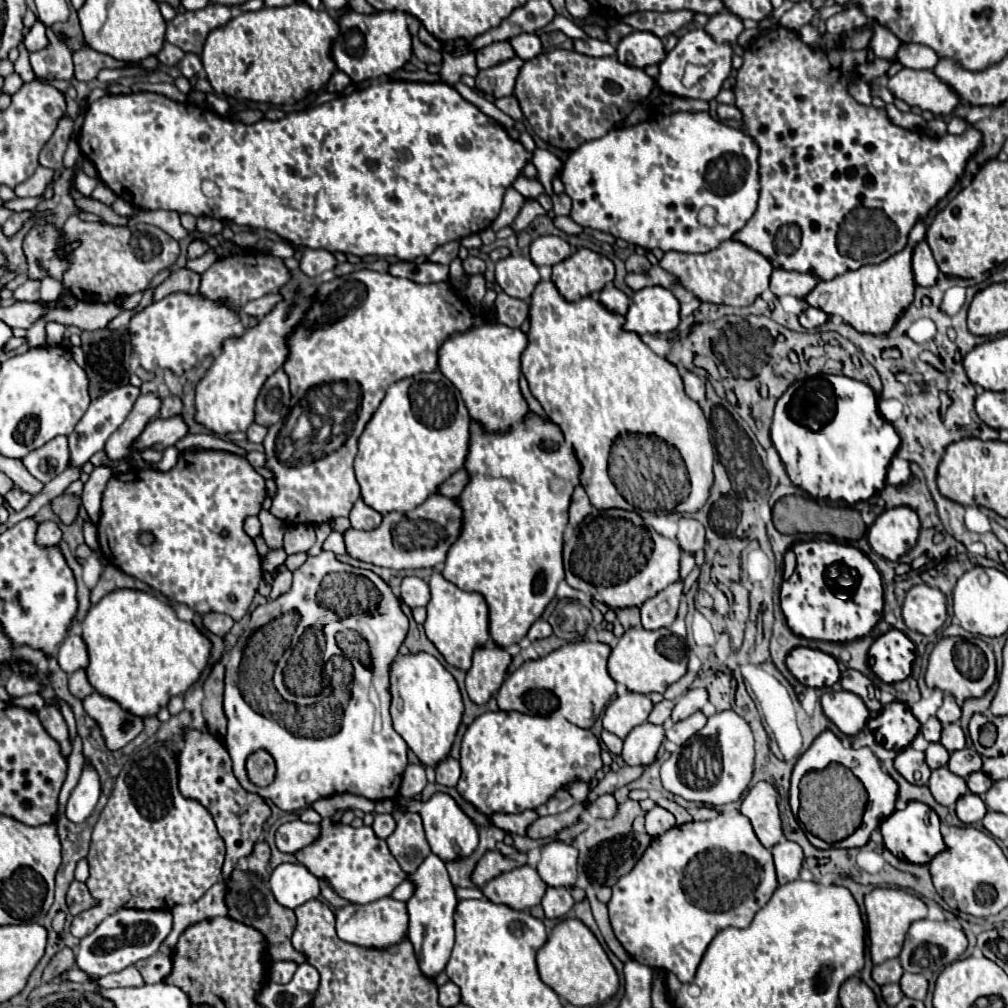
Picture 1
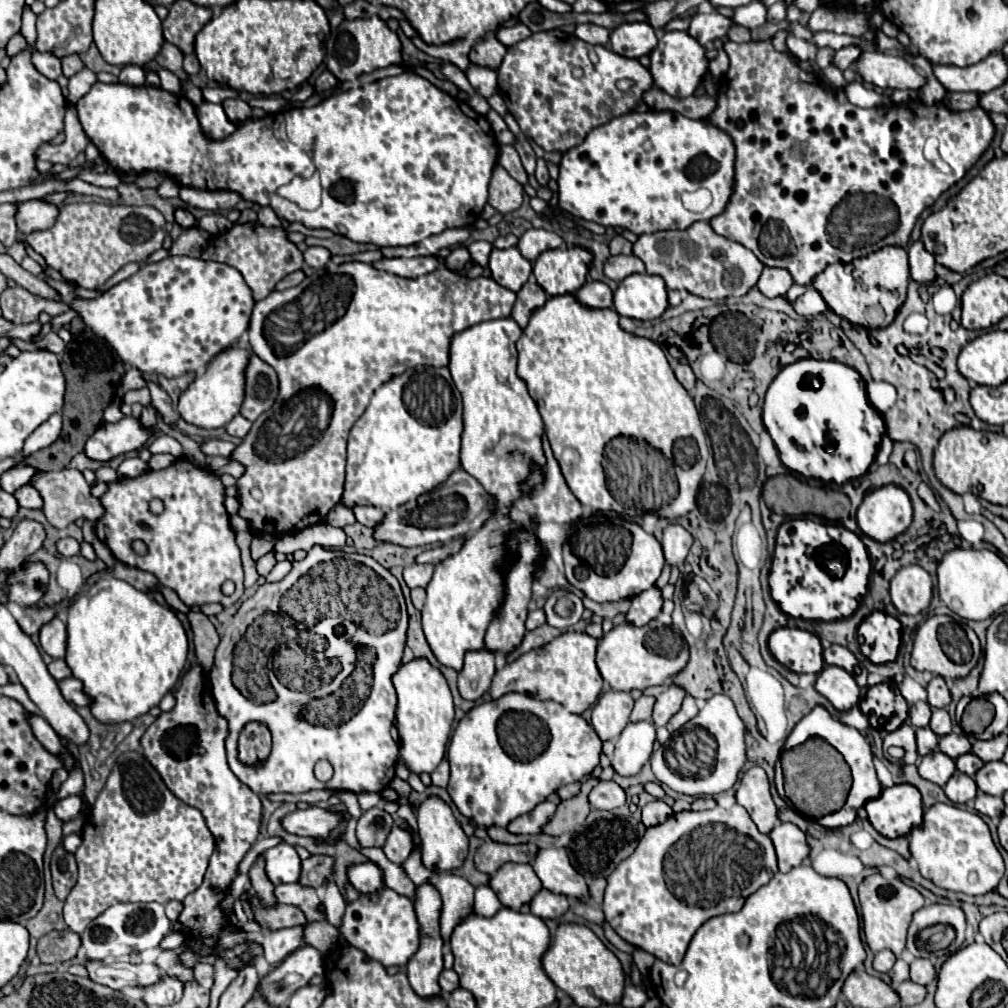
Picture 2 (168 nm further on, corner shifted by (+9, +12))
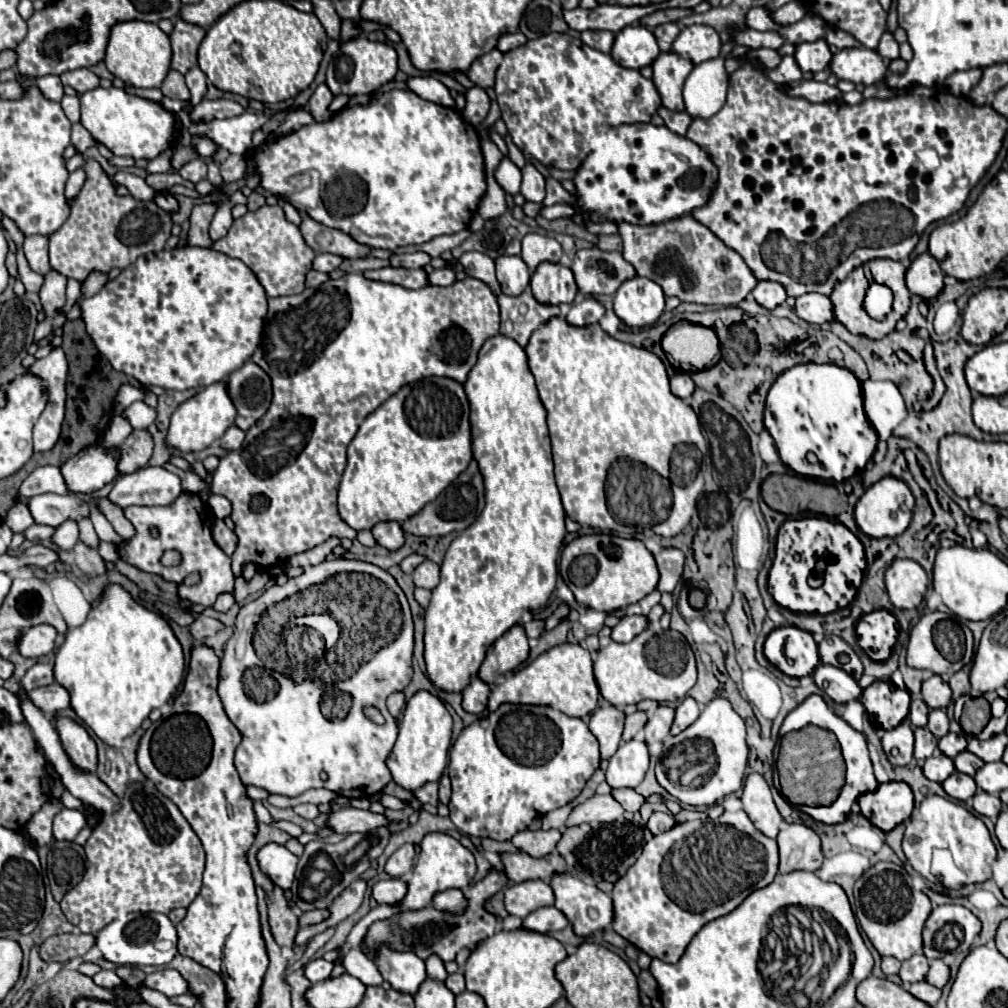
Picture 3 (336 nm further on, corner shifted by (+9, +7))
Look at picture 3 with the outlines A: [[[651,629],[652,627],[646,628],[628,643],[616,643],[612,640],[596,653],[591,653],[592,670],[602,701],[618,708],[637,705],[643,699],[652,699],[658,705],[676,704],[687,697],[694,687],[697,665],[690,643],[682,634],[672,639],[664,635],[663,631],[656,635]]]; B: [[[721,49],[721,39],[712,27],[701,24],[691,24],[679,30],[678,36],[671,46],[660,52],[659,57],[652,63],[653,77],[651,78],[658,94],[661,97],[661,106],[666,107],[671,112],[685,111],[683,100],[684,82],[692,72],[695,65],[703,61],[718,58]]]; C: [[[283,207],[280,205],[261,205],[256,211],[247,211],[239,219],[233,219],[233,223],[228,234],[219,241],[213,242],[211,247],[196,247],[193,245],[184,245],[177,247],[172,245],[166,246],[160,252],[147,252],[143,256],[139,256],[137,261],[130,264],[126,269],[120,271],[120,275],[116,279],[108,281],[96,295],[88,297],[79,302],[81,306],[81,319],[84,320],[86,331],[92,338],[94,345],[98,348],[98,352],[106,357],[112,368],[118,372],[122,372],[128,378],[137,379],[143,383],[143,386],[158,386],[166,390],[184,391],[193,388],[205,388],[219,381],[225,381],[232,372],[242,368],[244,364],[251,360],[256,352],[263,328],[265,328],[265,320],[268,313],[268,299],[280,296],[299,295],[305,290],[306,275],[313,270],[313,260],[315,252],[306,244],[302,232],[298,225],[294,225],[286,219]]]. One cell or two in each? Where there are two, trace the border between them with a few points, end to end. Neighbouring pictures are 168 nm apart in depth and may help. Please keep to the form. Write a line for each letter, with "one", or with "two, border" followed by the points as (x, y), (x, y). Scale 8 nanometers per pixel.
A: one
B: two, border (666, 48), (688, 59), (694, 65)
C: two, border (211, 247), (232, 257), (239, 258), (254, 273), (268, 298)

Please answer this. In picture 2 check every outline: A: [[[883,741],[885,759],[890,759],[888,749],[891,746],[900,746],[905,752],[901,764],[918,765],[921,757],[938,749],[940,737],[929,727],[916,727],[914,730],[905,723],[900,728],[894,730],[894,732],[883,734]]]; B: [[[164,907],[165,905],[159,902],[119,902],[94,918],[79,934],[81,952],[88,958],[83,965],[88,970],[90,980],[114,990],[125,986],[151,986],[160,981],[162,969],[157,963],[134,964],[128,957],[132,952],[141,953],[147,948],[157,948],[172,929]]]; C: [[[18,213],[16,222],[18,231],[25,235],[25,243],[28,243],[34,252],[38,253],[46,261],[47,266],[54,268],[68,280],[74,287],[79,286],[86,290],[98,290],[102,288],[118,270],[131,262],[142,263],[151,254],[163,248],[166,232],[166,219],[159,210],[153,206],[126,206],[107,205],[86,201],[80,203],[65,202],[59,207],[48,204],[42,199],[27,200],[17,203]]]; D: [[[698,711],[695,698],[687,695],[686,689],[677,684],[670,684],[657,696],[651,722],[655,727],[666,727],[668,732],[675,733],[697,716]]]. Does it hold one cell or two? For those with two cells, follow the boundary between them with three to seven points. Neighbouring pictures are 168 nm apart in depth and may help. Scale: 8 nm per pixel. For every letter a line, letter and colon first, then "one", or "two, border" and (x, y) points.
A: two, border (915, 730), (916, 749), (920, 757)
B: two, border (127, 958), (122, 956), (88, 960)
C: two, border (59, 207), (55, 219), (48, 227), (31, 231), (25, 235)
D: two, border (687, 695), (681, 701), (680, 707), (667, 720), (665, 726)

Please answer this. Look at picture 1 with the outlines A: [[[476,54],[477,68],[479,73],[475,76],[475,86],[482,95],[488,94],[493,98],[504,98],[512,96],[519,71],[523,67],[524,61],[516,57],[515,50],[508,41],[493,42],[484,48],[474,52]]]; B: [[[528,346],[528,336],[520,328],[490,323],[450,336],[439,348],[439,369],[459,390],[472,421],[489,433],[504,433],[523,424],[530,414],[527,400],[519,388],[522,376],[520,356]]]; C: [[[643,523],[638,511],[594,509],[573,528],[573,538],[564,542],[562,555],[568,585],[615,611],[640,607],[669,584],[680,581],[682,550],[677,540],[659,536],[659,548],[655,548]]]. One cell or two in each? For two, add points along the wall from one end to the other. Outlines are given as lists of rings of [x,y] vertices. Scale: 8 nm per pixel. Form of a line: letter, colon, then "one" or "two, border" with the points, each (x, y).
A: two, border (515, 57), (490, 67), (479, 69)
B: one
C: one

